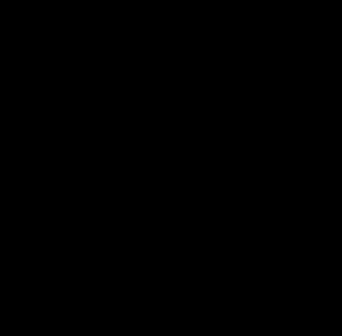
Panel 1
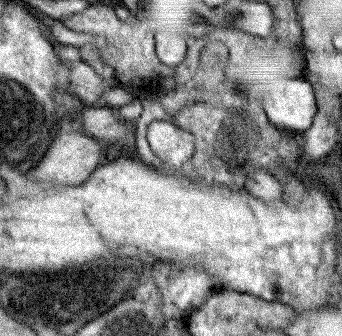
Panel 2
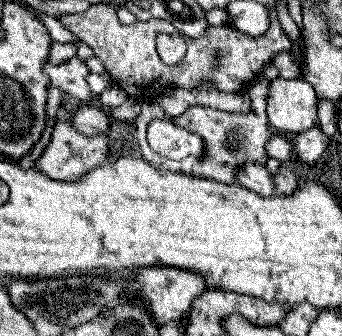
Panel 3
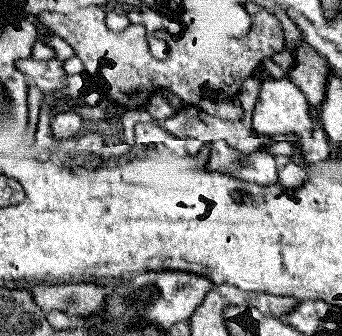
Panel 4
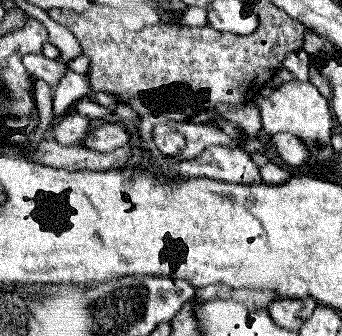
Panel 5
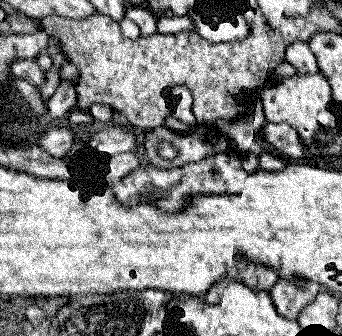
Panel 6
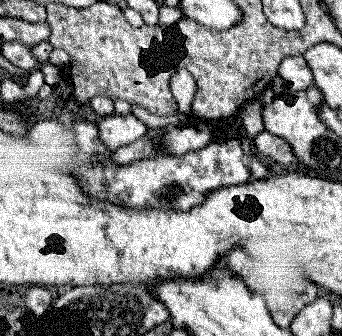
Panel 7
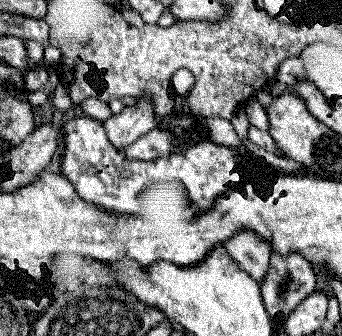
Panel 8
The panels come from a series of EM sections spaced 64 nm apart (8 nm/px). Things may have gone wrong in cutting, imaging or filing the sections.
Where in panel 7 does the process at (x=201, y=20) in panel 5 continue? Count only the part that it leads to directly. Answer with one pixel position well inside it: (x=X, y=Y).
(x=168, y=15)

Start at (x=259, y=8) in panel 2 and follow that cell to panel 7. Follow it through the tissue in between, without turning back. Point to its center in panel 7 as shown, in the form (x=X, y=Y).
(x=214, y=10)

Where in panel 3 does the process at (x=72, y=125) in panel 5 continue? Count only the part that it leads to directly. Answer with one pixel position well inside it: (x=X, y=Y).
(x=90, y=121)

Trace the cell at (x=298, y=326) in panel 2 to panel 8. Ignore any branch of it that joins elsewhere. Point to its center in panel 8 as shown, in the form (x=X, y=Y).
(x=291, y=279)

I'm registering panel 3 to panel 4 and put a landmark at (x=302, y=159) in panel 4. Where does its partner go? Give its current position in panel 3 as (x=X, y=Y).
(x=288, y=160)

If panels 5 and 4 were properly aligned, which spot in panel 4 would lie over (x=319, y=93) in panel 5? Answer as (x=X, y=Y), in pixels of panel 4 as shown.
(x=305, y=94)

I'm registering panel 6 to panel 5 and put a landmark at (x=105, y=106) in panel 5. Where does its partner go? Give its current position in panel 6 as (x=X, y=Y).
(x=102, y=116)

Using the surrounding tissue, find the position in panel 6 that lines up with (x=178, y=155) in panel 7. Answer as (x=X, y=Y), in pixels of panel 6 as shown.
(x=175, y=165)

